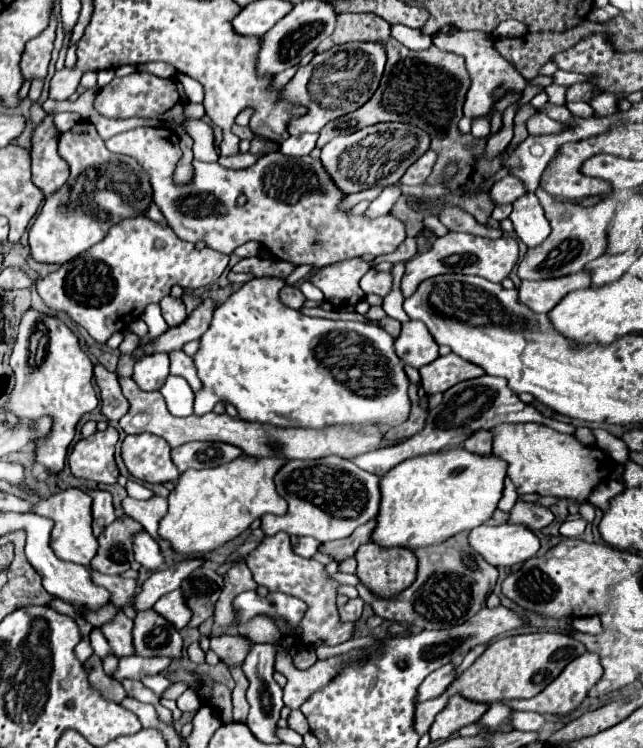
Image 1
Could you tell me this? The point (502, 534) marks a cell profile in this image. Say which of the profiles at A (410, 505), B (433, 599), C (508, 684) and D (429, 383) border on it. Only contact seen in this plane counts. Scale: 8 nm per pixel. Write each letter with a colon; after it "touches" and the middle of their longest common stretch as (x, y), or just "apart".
A: touches (478, 525)
B: touches (479, 553)
C: apart
D: apart

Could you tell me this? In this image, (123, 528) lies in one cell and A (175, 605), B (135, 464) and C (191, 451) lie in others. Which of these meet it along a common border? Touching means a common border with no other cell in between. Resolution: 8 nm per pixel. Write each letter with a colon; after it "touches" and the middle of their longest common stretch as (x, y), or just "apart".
A: apart
B: apart
C: apart

